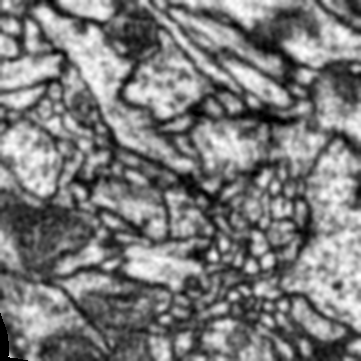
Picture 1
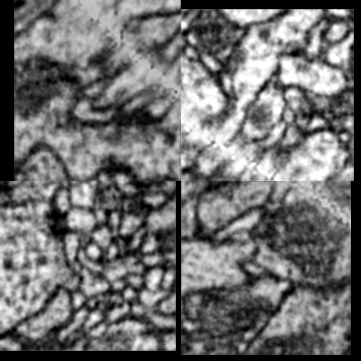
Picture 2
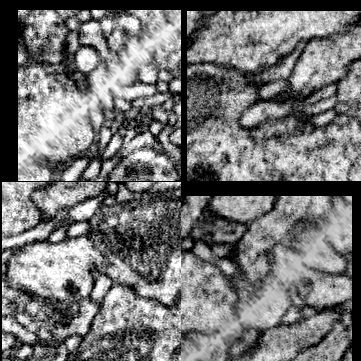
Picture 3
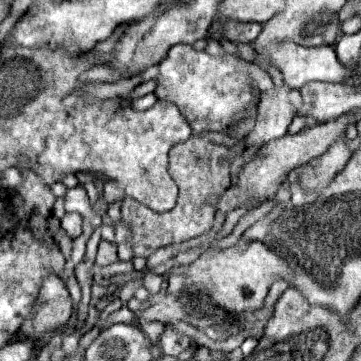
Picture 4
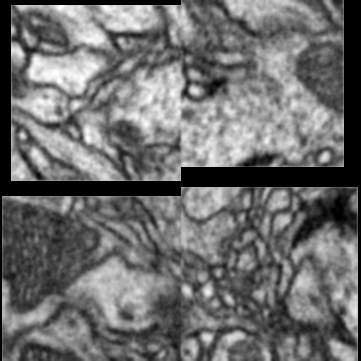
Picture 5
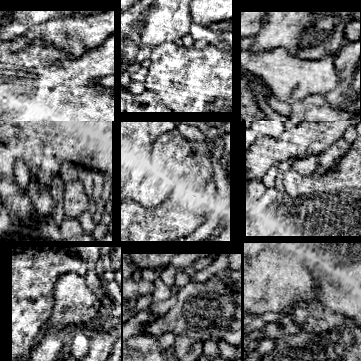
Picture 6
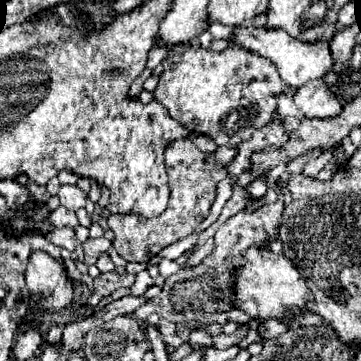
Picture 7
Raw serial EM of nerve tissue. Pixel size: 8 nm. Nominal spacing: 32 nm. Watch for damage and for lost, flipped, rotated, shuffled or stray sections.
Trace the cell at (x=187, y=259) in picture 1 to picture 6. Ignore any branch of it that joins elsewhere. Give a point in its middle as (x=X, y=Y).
(x=269, y=285)

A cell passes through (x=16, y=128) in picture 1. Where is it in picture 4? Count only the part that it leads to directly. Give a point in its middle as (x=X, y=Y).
(x=319, y=173)

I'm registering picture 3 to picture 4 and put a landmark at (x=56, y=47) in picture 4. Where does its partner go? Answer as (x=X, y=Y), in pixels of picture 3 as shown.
(x=237, y=62)

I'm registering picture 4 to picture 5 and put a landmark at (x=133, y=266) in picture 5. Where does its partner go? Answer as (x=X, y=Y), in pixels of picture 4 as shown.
(x=240, y=253)

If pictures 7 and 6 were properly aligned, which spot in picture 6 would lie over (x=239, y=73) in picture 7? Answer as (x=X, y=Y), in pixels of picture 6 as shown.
(x=218, y=68)

